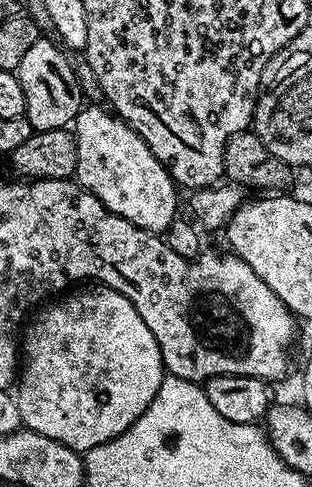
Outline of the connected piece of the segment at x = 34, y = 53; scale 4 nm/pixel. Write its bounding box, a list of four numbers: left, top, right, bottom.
[17,38,85,131]

